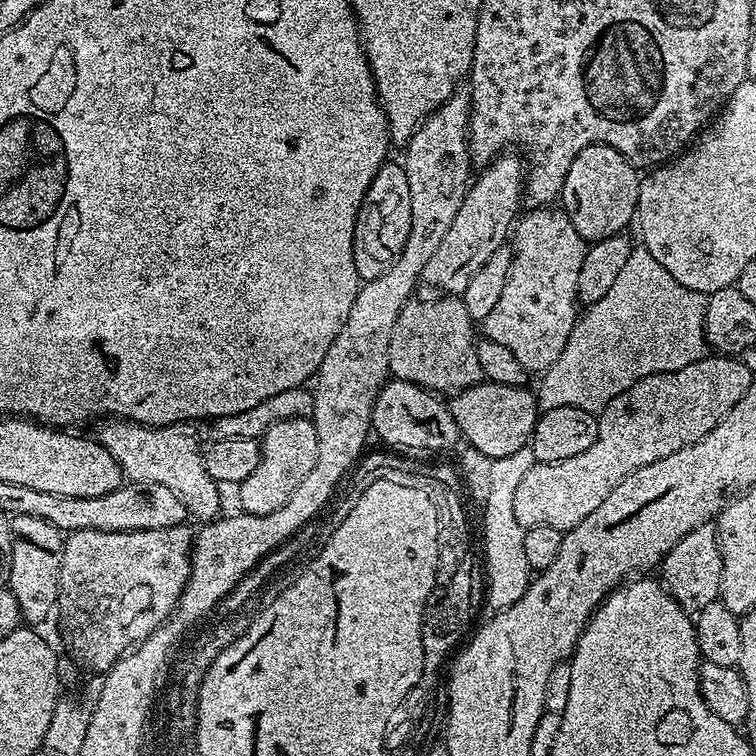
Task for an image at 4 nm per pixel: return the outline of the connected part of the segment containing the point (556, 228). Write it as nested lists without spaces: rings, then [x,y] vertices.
[[[536,206],[519,217],[514,228],[516,248],[512,252],[512,264],[494,311],[514,312],[514,316],[524,312],[526,334],[536,334],[538,330],[538,334],[564,336],[568,340],[578,319],[578,270],[582,270],[586,242],[574,230],[568,215],[559,207],[552,207],[556,206]]]

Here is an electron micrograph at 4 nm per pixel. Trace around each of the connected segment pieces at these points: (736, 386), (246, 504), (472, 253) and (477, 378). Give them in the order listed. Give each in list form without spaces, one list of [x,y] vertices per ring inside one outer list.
[[[708,354],[703,358],[697,358],[692,363],[682,366],[681,368],[674,368],[666,372],[656,372],[653,376],[647,376],[638,381],[634,386],[630,386],[622,394],[614,397],[608,405],[599,413],[598,419],[600,425],[598,426],[598,438],[594,438],[594,446],[590,446],[590,450],[582,450],[582,454],[574,454],[574,458],[562,458],[556,461],[555,464],[537,463],[530,470],[526,470],[526,478],[522,478],[522,482],[518,482],[518,490],[514,494],[514,518],[518,518],[521,528],[527,530],[534,526],[550,526],[554,525],[561,534],[568,531],[568,529],[578,526],[582,522],[582,518],[586,518],[590,514],[594,514],[594,510],[598,510],[598,506],[602,506],[602,502],[606,502],[608,492],[614,490],[614,486],[618,486],[618,482],[622,482],[630,473],[632,473],[633,465],[620,464],[623,460],[636,460],[632,462],[647,462],[649,460],[661,460],[670,454],[674,454],[678,450],[682,450],[686,446],[690,446],[694,442],[698,442],[698,438],[702,438],[706,434],[710,434],[710,430],[714,430],[714,426],[718,426],[720,419],[732,409],[750,390],[750,386],[754,383],[754,376],[752,372],[743,364],[743,359],[733,358],[728,354]]]
[[[293,418],[274,422],[262,436],[260,461],[254,466],[254,474],[246,478],[240,487],[242,513],[250,516],[265,516],[278,510],[298,490],[298,485],[318,458],[316,426],[308,418]]]
[[[516,154],[497,156],[481,171],[484,173],[477,180],[475,177],[471,181],[450,230],[446,230],[446,238],[442,238],[442,246],[438,246],[434,258],[430,258],[430,262],[426,262],[422,277],[423,283],[437,288],[440,291],[437,293],[462,294],[474,273],[499,248],[505,247],[506,241],[504,239],[507,236],[509,239],[510,229],[521,211],[520,200],[522,204],[526,179],[526,168],[521,157],[512,155]]]
[[[436,298],[440,300],[409,299],[400,307],[394,326],[387,333],[389,365],[404,364],[403,379],[425,382],[433,393],[455,394],[481,383],[485,379],[480,365],[481,353],[477,341],[472,341],[474,321],[466,310],[463,299]]]

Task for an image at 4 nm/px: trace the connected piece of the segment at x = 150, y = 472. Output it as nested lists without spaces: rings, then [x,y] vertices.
[[[110,418],[103,421],[96,434],[97,443],[115,458],[125,477],[131,483],[160,484],[171,490],[180,502],[184,504],[186,511],[192,518],[200,519],[201,523],[211,523],[221,515],[220,485],[210,478],[206,472],[202,444],[199,444],[195,428],[191,423],[167,424],[166,427],[150,427],[144,424],[134,423],[123,418]]]

